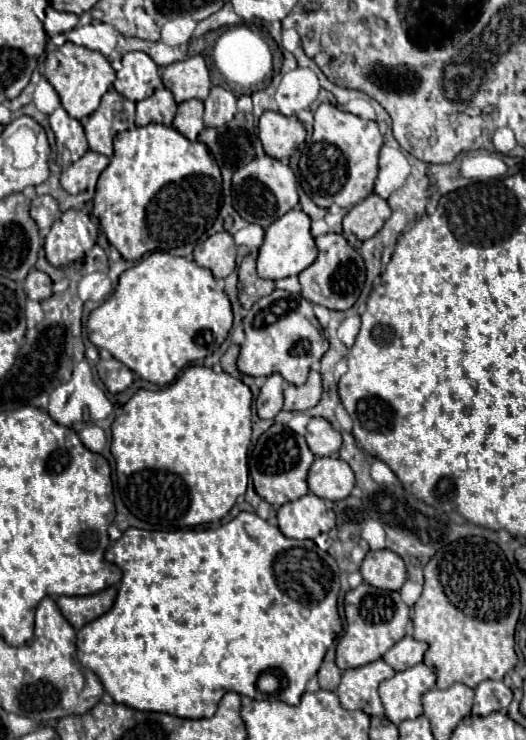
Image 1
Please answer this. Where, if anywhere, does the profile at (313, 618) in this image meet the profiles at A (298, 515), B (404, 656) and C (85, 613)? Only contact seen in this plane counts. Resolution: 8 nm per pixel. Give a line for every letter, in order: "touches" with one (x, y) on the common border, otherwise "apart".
A: touches (284, 534)
B: apart
C: touches (103, 613)

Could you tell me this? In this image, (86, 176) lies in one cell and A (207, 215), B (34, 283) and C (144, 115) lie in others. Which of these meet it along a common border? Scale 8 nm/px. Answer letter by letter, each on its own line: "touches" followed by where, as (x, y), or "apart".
A: touches (101, 173)
B: apart
C: apart

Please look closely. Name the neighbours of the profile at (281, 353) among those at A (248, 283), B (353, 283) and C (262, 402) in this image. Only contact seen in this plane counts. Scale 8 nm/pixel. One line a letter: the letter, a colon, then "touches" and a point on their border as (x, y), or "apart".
A: touches (259, 298)
B: touches (306, 299)
C: touches (279, 374)

